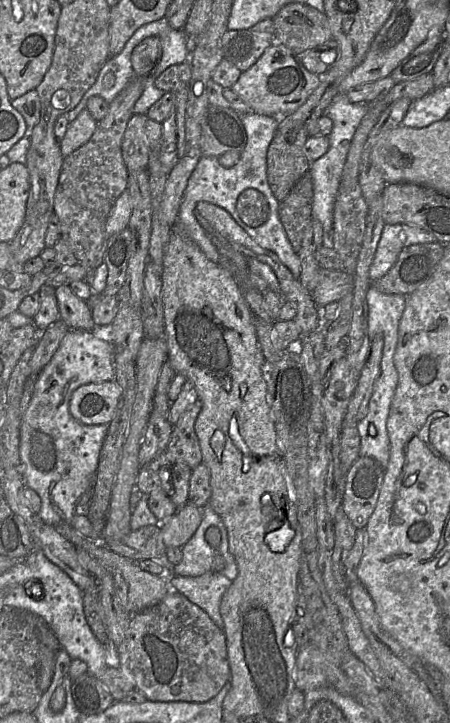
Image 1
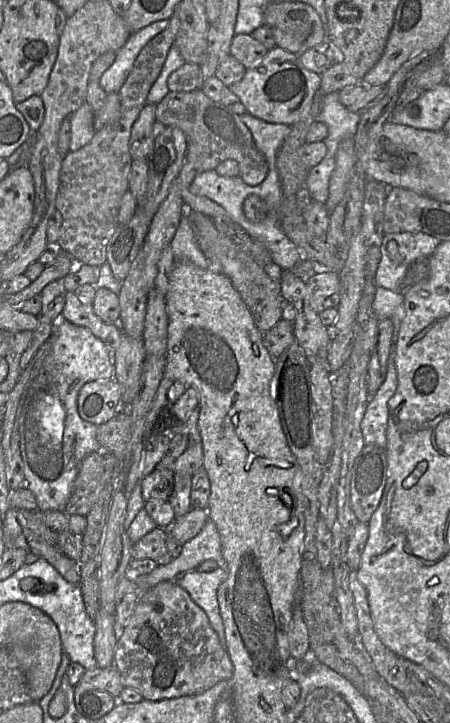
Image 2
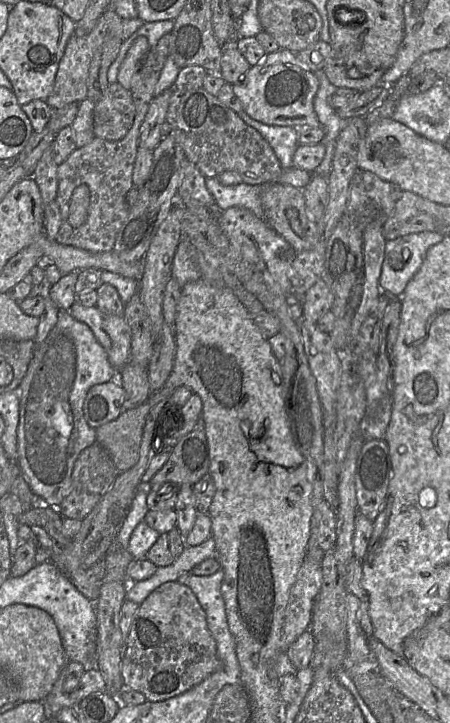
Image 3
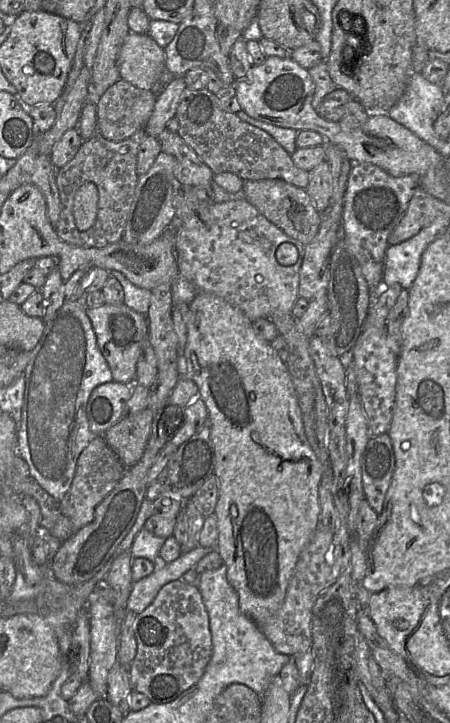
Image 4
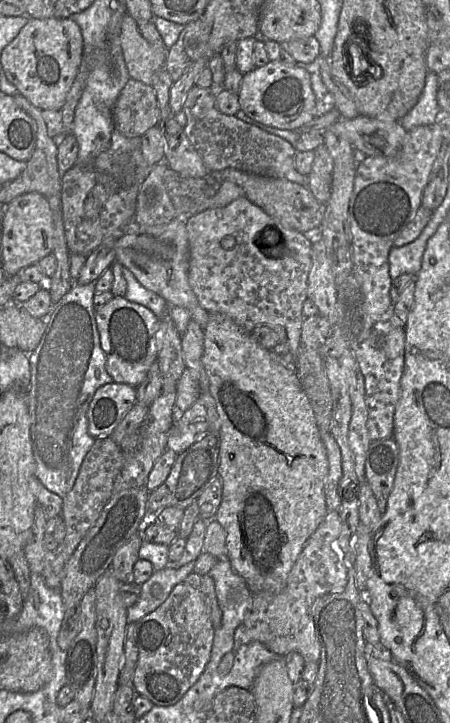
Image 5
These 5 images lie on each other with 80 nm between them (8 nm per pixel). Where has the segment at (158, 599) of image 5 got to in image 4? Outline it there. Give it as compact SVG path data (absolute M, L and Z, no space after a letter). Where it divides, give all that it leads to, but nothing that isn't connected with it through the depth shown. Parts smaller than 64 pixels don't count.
M197 546L182 553L171 563L157 565L157 569L151 575L132 583L125 611L132 611L136 615L144 611L165 584L180 580L185 572L193 569L201 558L214 549Z

